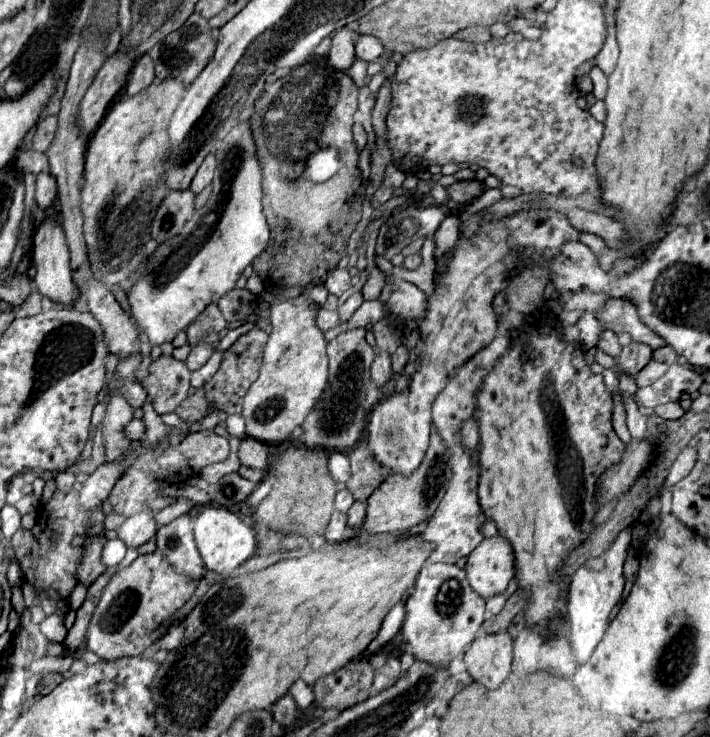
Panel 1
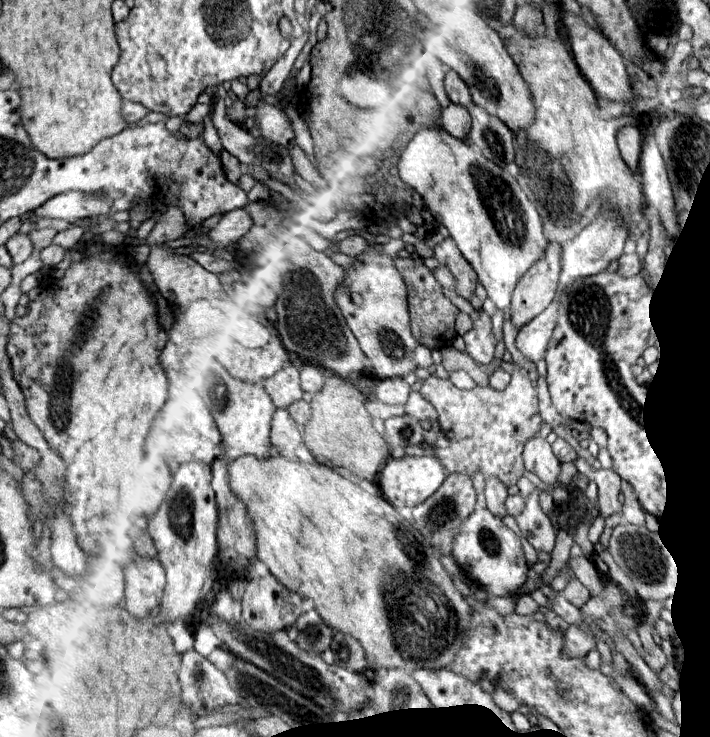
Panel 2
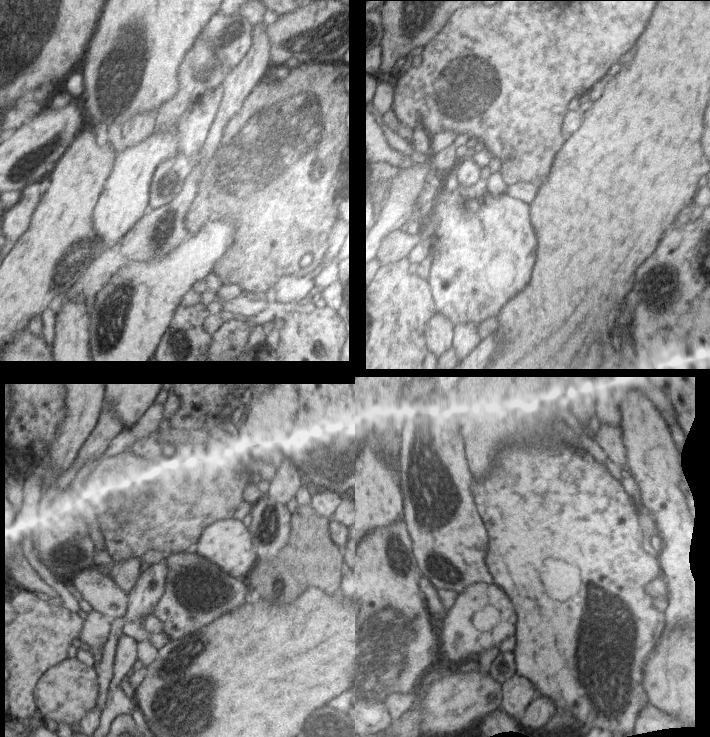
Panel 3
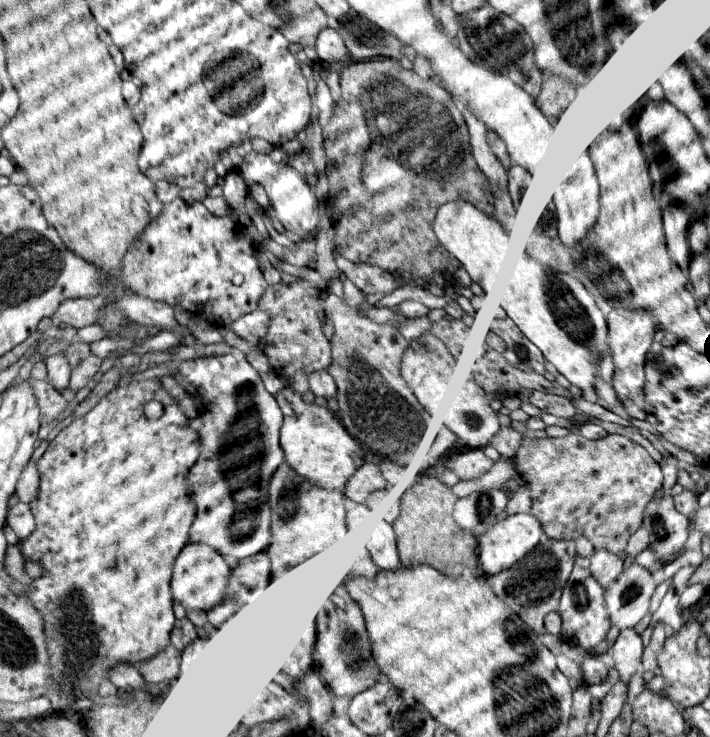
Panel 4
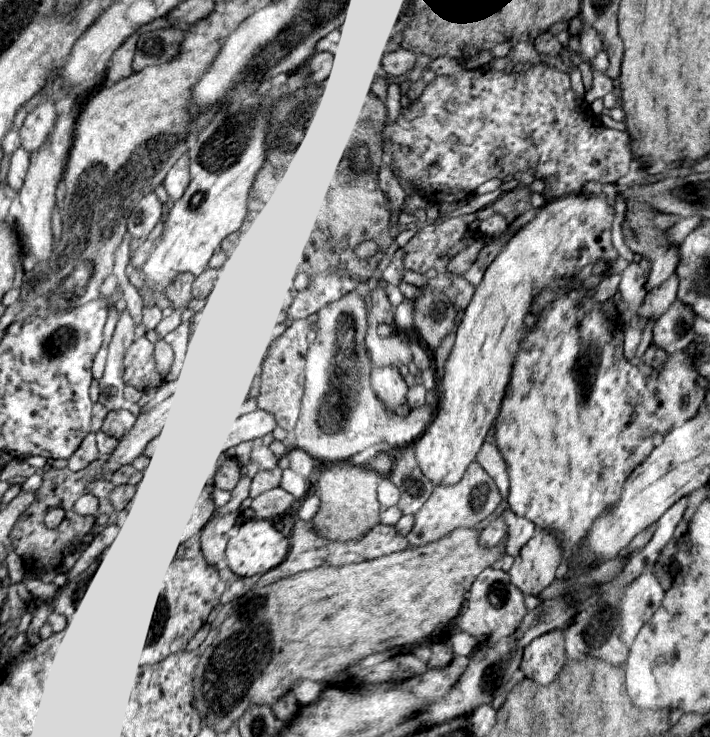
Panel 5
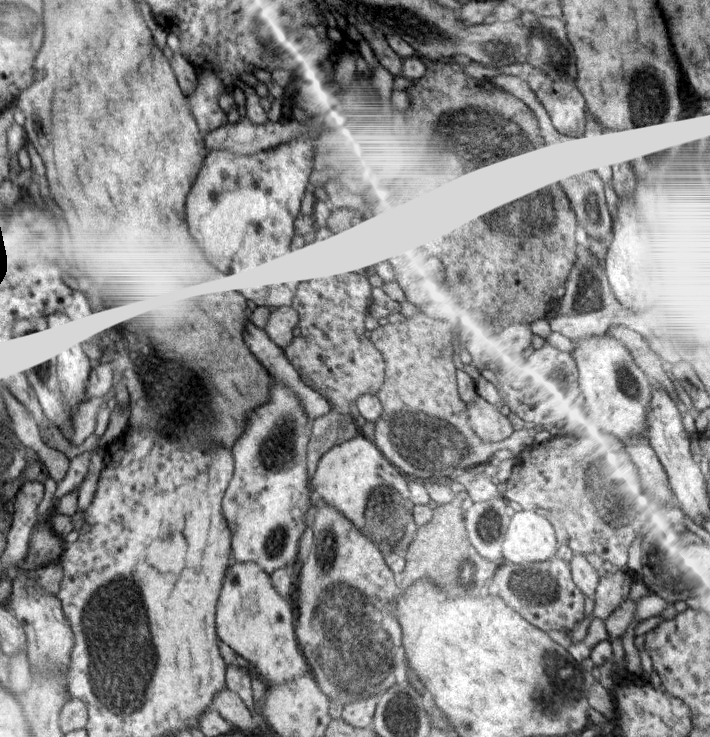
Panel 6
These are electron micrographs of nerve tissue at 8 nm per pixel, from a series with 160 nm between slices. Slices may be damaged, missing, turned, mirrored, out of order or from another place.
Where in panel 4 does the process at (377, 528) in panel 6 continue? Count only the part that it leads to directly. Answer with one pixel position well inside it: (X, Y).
(319, 450)

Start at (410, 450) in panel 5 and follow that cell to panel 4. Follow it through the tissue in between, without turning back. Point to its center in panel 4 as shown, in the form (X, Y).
(368, 479)

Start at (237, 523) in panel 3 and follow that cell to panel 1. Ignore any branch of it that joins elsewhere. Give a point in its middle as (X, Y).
(221, 535)

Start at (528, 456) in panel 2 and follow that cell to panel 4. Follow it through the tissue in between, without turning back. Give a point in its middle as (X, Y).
(669, 533)

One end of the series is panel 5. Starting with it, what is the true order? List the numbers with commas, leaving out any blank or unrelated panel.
5, 1, 2, 4, 3, 6

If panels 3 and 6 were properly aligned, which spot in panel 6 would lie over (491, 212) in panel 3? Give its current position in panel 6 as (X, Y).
(238, 174)

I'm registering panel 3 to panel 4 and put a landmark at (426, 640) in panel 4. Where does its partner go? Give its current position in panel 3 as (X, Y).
(311, 650)

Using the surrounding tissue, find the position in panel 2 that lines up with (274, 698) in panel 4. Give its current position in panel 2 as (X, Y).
(166, 591)

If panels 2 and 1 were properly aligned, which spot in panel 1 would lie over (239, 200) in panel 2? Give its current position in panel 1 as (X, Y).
(418, 279)

